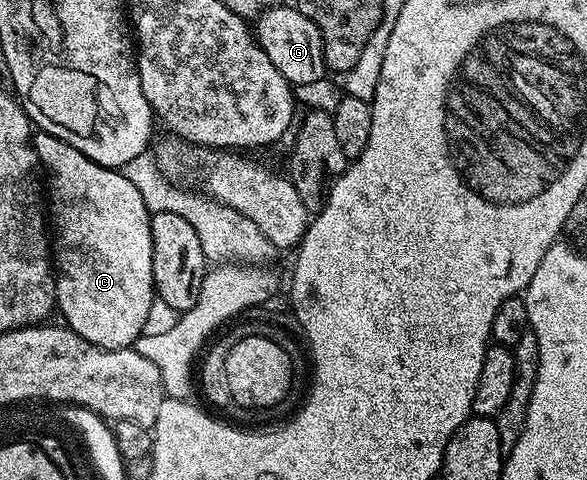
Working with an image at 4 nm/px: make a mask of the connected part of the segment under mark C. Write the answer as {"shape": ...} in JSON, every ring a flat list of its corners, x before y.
{"shape":[[37,132,32,145,46,170,50,194,58,313,68,320,67,328,98,347,135,346,149,328,152,301,154,305,157,300,150,235,152,214,142,203,138,187,121,170,94,163,78,147,70,147,70,143,49,133]]}

